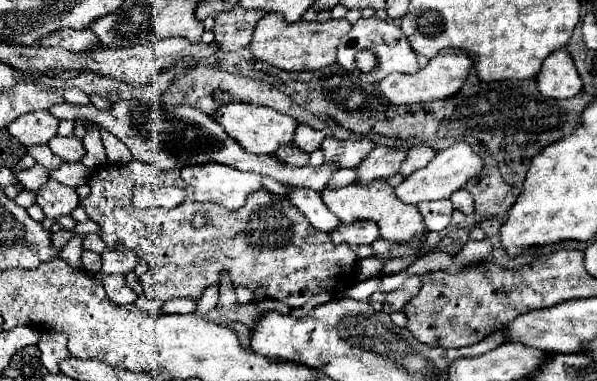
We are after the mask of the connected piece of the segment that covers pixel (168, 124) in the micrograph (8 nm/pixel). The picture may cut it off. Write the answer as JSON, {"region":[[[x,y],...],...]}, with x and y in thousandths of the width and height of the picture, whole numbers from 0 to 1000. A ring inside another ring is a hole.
{"region":[[[216,262],[216,268],[196,268],[179,289],[166,289],[152,268],[142,278],[106,268],[106,273],[85,278],[82,294],[99,315],[142,315],[142,320],[166,325],[173,341],[196,357],[219,394],[226,420],[256,430],[266,446],[290,446],[290,441],[307,441],[320,430],[363,425],[363,430],[400,441],[404,451],[430,451],[437,462],[461,467],[484,488],[514,488],[531,504],[544,493],[551,467],[568,446],[561,430],[548,430],[548,425],[541,425],[541,436],[534,441],[524,441],[524,436],[501,441],[481,425],[467,425],[457,404],[410,399],[400,373],[380,357],[370,325],[363,325],[353,304],[313,273],[283,278],[283,273],[240,273],[229,262]]]}

